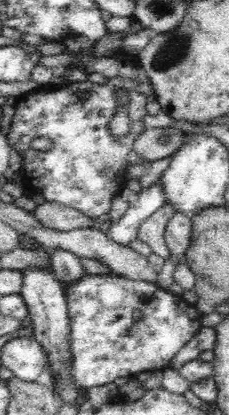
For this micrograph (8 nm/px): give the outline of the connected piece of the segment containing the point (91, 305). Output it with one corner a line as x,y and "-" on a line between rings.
81,273
74,281
71,281
64,286
64,293
66,306
68,308
68,350
70,352
70,367
68,368
68,372
70,372
70,380
72,380
72,384
76,386
76,390
85,392
87,392
88,388
113,382
116,378
134,377
144,370
152,372
168,368
171,365
171,360
173,360
175,354
177,354
177,352
179,352
179,350
181,350
181,348
183,348
183,346
185,346
185,344
199,332
199,329
202,327
201,319
205,315
197,309
195,304
188,303
183,299
182,294
176,295
169,290
163,290
152,282
131,280
115,274
95,274
95,276
91,276
90,274

